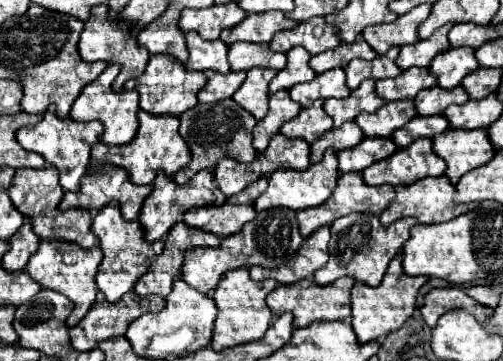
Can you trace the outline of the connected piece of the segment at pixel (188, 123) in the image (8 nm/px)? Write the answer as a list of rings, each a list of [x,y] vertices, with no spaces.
[[[227,98],[217,104],[197,104],[191,110],[187,110],[181,116],[181,136],[187,140],[191,148],[191,162],[181,168],[173,180],[179,184],[189,182],[197,172],[201,170],[213,170],[219,160],[233,158],[237,162],[251,162],[257,156],[257,150],[253,148],[253,136],[251,130],[257,124],[257,120],[243,110],[239,104],[235,104],[233,98]]]

